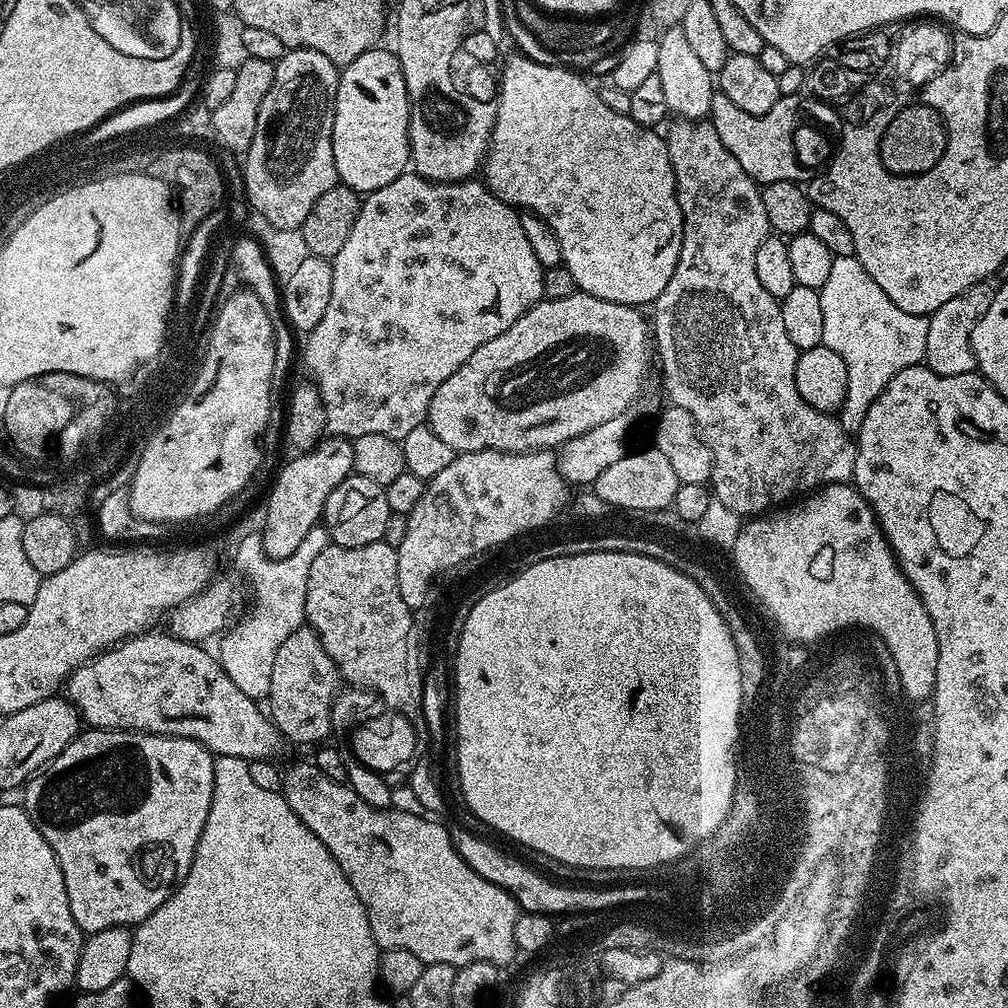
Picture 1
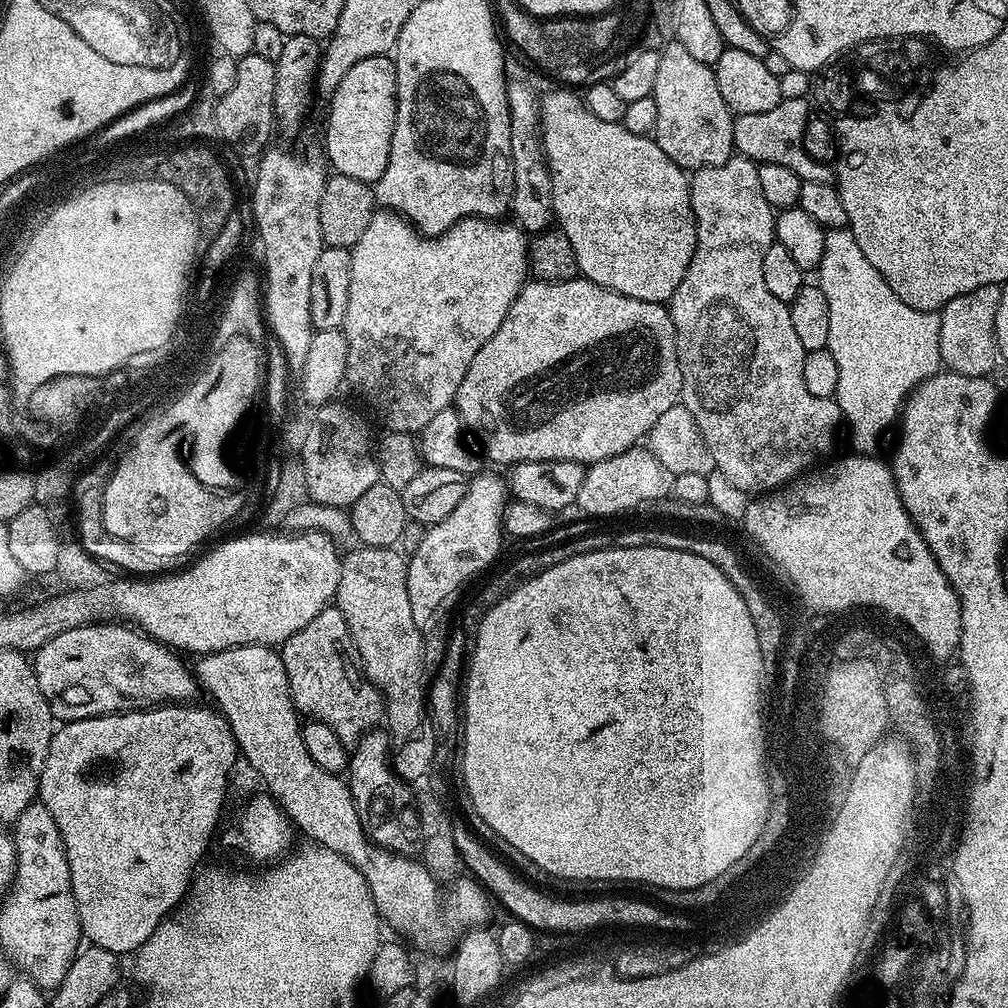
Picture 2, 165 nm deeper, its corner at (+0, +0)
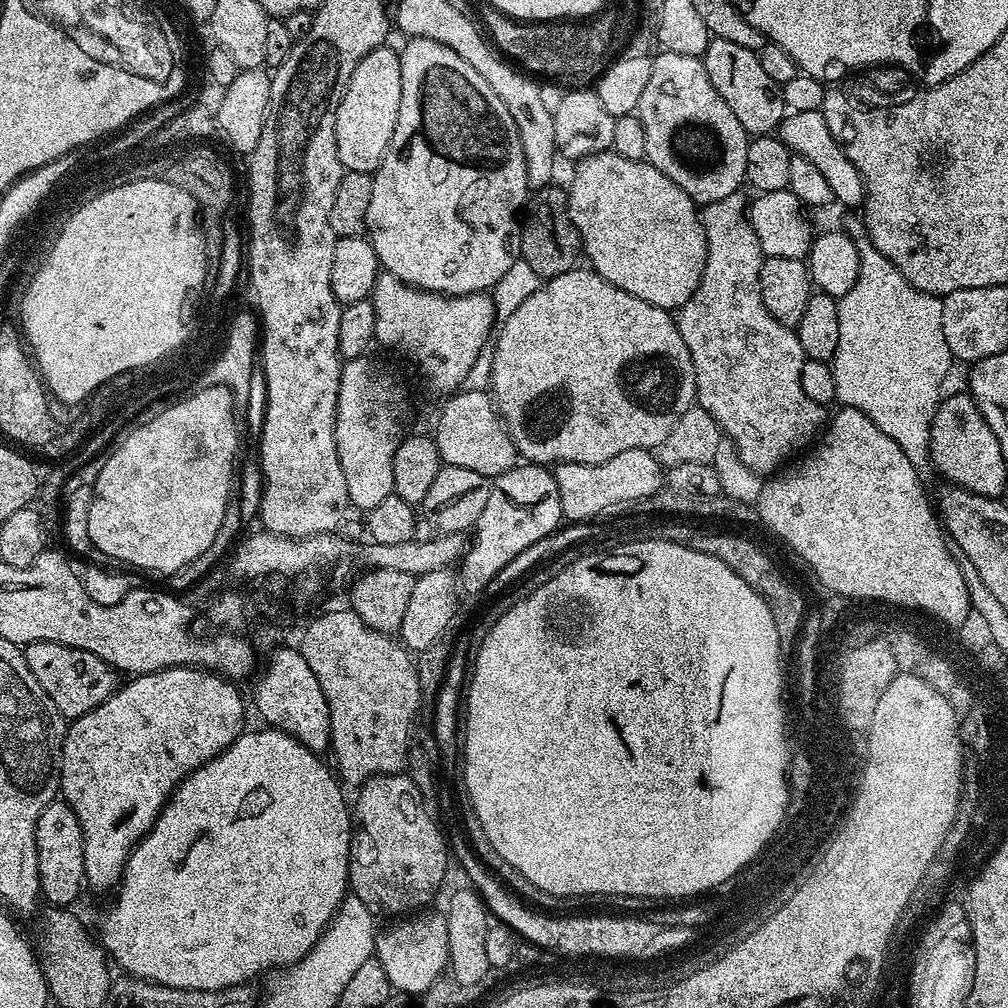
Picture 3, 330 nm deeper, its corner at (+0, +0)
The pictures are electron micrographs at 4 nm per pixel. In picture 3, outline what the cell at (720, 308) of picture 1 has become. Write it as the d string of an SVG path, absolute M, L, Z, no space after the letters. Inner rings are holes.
M735 192L728 198L703 205L702 219L708 247L706 266L702 270L698 290L679 308L676 325L694 362L699 407L705 408L714 418L721 433L732 441L736 453L746 466L750 466L750 470L772 474L817 439L826 424L826 408L818 402L810 402L802 391L802 366L806 359L802 342L798 342L793 329L778 323L770 310L766 310L766 302L762 302L760 271L765 255L758 234L752 229L746 200L744 204L742 197L740 192Z

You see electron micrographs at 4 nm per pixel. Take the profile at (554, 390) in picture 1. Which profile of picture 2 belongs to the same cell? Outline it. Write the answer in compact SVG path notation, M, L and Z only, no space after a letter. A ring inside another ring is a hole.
M577 278L575 280L537 280L525 283L518 294L514 306L510 306L510 314L494 330L494 338L474 354L470 362L470 370L466 370L466 378L462 378L462 386L458 386L456 413L460 422L469 433L472 432L484 443L483 455L496 464L515 466L526 462L542 462L543 460L565 460L582 465L597 464L599 460L614 458L614 454L622 454L628 448L635 448L647 437L649 430L658 422L664 411L670 406L681 403L682 370L676 345L676 331L672 321L672 313L663 303L642 302L638 298L630 298L626 294L618 294L609 288L595 284L593 280Z

